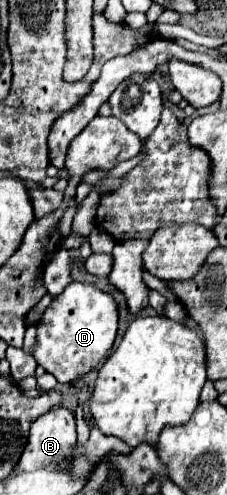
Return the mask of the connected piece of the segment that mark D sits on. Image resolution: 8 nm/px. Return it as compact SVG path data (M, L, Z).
M73 281L61 295L53 299L37 323L37 343L33 357L47 373L55 375L59 383L71 383L95 369L101 359L107 357L115 343L117 321L119 307L111 295L103 293L91 283Z

